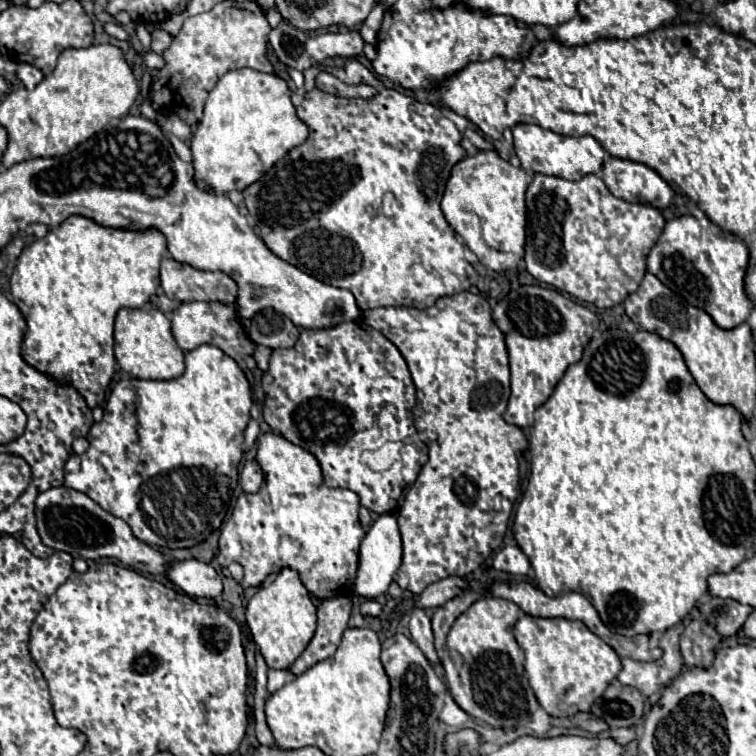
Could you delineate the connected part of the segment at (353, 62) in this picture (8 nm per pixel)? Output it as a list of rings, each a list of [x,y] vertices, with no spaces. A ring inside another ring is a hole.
[[[350,58],[344,68],[344,82],[346,84],[370,84],[370,86],[380,86],[380,80],[366,68],[362,66],[356,58]]]

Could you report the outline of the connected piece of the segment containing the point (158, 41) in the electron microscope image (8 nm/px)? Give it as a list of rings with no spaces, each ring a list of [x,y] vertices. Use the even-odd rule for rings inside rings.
[[[154,30],[154,32],[152,32],[152,50],[154,50],[156,54],[162,54],[162,52],[170,46],[172,40],[174,40],[174,38],[172,38],[168,32],[164,32],[164,30]]]

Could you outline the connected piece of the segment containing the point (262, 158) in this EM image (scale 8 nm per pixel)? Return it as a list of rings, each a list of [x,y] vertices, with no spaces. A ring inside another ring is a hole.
[[[238,68],[226,72],[208,94],[204,118],[200,120],[190,142],[198,184],[202,188],[212,188],[218,194],[226,194],[230,190],[244,190],[246,186],[262,178],[280,158],[284,158],[288,150],[300,146],[308,138],[308,126],[298,118],[290,96],[292,92],[288,88],[288,82],[276,74],[266,74],[252,68]]]

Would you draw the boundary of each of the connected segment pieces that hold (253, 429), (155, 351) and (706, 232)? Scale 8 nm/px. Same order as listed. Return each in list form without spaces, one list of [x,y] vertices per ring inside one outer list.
[[[250,420],[248,428],[246,428],[246,432],[244,432],[244,452],[248,452],[248,450],[254,446],[254,442],[256,442],[260,433],[258,422],[256,422],[256,420]]]
[[[122,308],[114,324],[114,356],[124,372],[142,380],[172,380],[184,372],[184,352],[170,332],[170,320],[160,310]]]
[[[678,216],[666,222],[660,240],[648,254],[646,270],[662,284],[680,294],[686,302],[708,312],[720,328],[734,328],[750,316],[754,304],[744,292],[744,268],[748,264],[748,246],[734,234],[724,232],[710,220]]]

